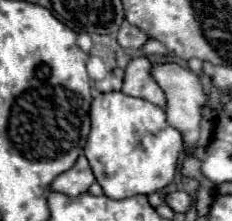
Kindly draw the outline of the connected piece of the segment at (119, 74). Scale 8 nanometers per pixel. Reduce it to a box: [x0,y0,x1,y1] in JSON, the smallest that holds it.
[94,68,124,92]

